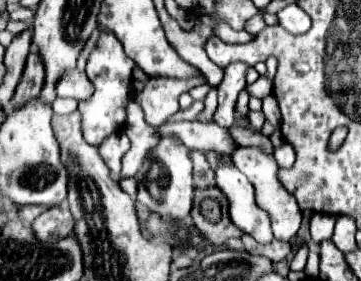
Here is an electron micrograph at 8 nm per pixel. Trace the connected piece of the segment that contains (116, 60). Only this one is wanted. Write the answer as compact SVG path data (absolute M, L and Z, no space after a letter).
M103 32L95 50L87 60L87 78L93 82L95 92L89 100L79 104L83 136L91 146L99 146L109 134L121 130L125 126L125 106L131 100L131 70L133 60L125 56L121 42L111 32Z

